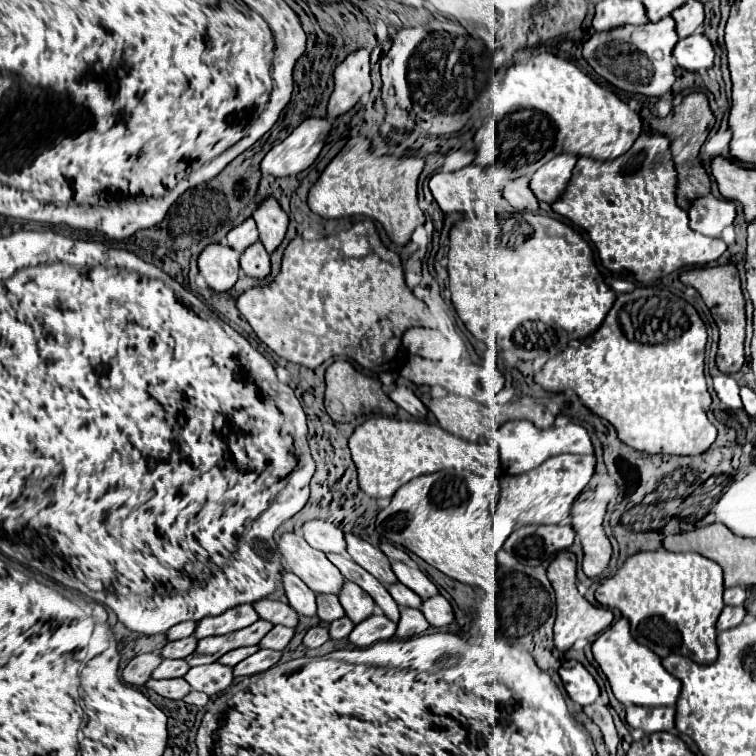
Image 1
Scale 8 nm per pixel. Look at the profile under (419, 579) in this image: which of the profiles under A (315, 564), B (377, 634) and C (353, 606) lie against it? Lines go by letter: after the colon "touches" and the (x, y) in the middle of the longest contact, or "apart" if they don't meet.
A: apart
B: apart
C: apart

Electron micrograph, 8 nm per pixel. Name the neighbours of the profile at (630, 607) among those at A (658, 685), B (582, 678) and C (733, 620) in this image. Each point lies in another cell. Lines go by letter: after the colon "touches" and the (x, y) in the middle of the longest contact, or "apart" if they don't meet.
A: touches (638, 641)
B: apart
C: touches (717, 619)

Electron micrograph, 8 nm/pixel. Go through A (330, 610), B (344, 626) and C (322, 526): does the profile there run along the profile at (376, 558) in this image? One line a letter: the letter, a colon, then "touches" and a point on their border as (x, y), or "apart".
A: apart
B: apart
C: touches (345, 542)

